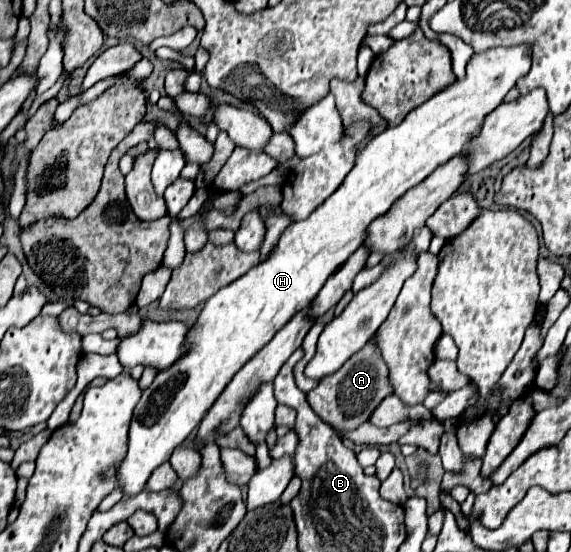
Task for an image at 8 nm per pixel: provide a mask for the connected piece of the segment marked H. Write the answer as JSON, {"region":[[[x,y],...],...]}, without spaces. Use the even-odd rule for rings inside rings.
{"region":[[[518,45],[518,47],[492,47],[484,53],[474,53],[472,59],[466,65],[466,77],[456,79],[450,87],[438,91],[434,97],[430,97],[426,103],[416,107],[406,115],[406,119],[396,125],[382,131],[378,137],[374,137],[358,155],[354,169],[346,175],[344,183],[322,203],[314,215],[310,215],[304,221],[294,221],[286,231],[282,233],[274,253],[260,263],[258,267],[252,267],[246,275],[232,281],[230,285],[222,287],[218,293],[214,293],[194,327],[190,327],[188,333],[188,353],[178,359],[170,369],[160,371],[154,379],[154,383],[142,393],[142,399],[138,401],[138,407],[134,409],[134,419],[130,425],[130,441],[128,441],[128,453],[124,461],[118,467],[116,481],[122,485],[126,495],[136,495],[144,489],[150,473],[166,463],[172,455],[172,451],[192,433],[192,429],[202,421],[208,407],[218,399],[218,395],[224,391],[224,387],[230,383],[234,373],[250,361],[268,341],[274,337],[274,331],[278,327],[286,325],[288,319],[292,319],[298,311],[306,309],[312,299],[318,295],[326,279],[352,255],[354,249],[358,249],[366,235],[368,225],[386,215],[390,207],[412,187],[422,183],[436,167],[446,163],[448,159],[462,153],[462,149],[468,145],[474,135],[478,135],[486,115],[494,111],[506,97],[506,93],[516,85],[520,77],[524,77],[530,71],[530,59],[532,59],[532,47],[530,45]]]}

